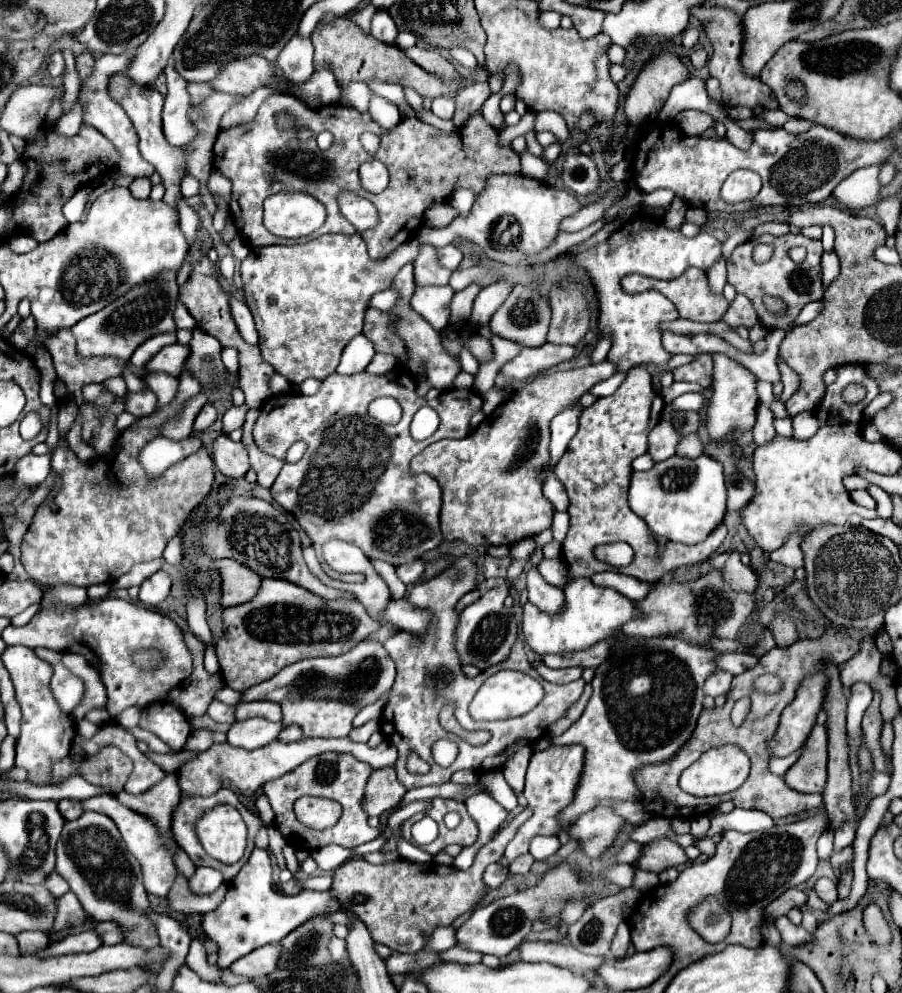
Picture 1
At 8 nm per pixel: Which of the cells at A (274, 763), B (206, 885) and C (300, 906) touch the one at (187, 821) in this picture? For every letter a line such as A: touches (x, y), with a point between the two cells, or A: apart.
A: touches (201, 795)
B: touches (214, 868)
C: touches (243, 865)

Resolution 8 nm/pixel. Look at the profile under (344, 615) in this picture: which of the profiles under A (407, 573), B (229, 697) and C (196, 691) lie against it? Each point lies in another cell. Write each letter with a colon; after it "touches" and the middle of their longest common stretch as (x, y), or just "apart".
A: apart
B: touches (232, 688)
C: touches (222, 679)

